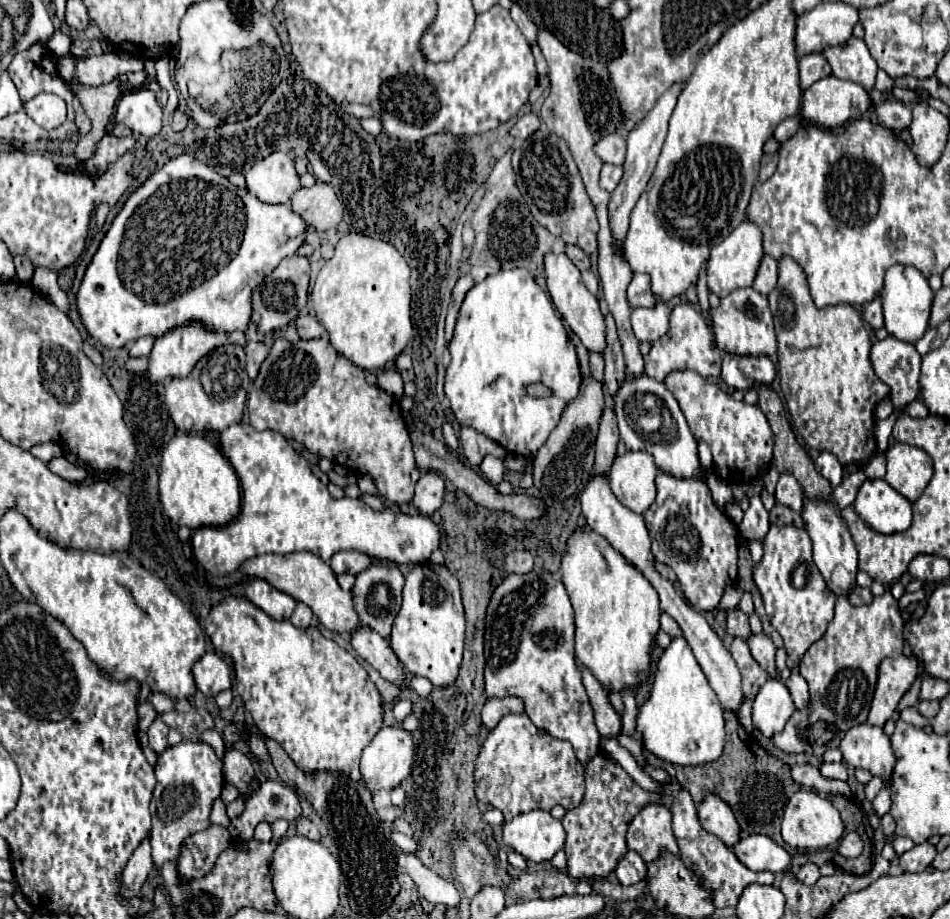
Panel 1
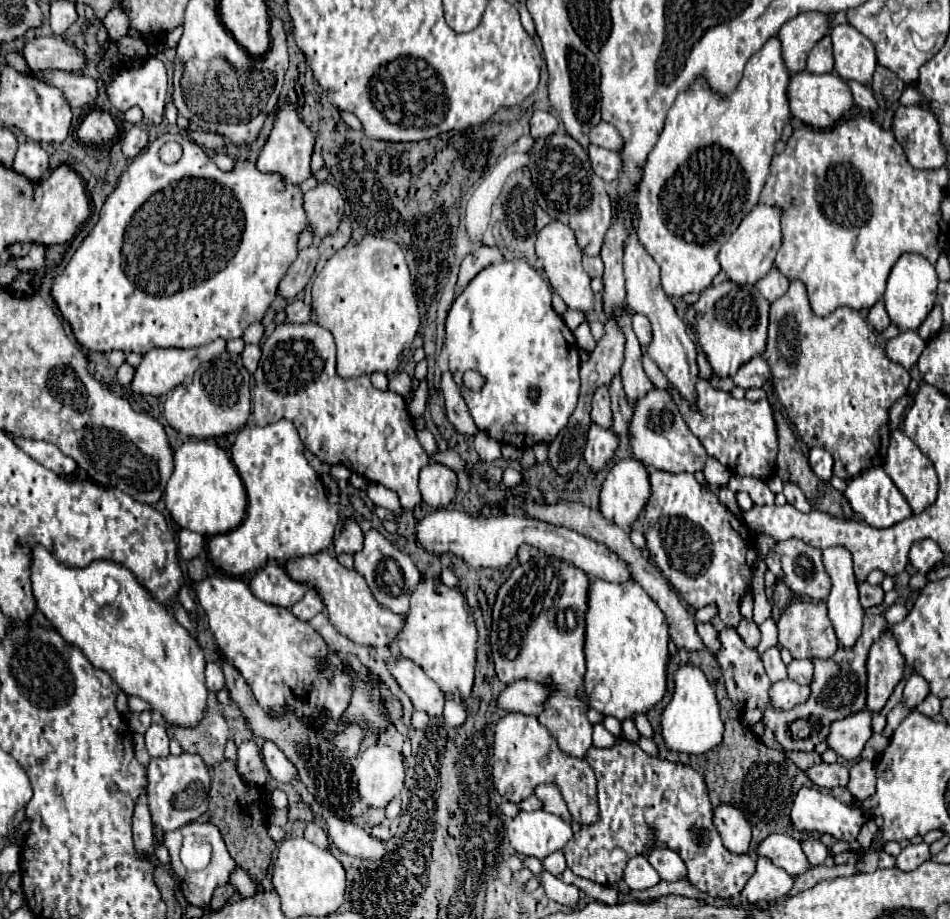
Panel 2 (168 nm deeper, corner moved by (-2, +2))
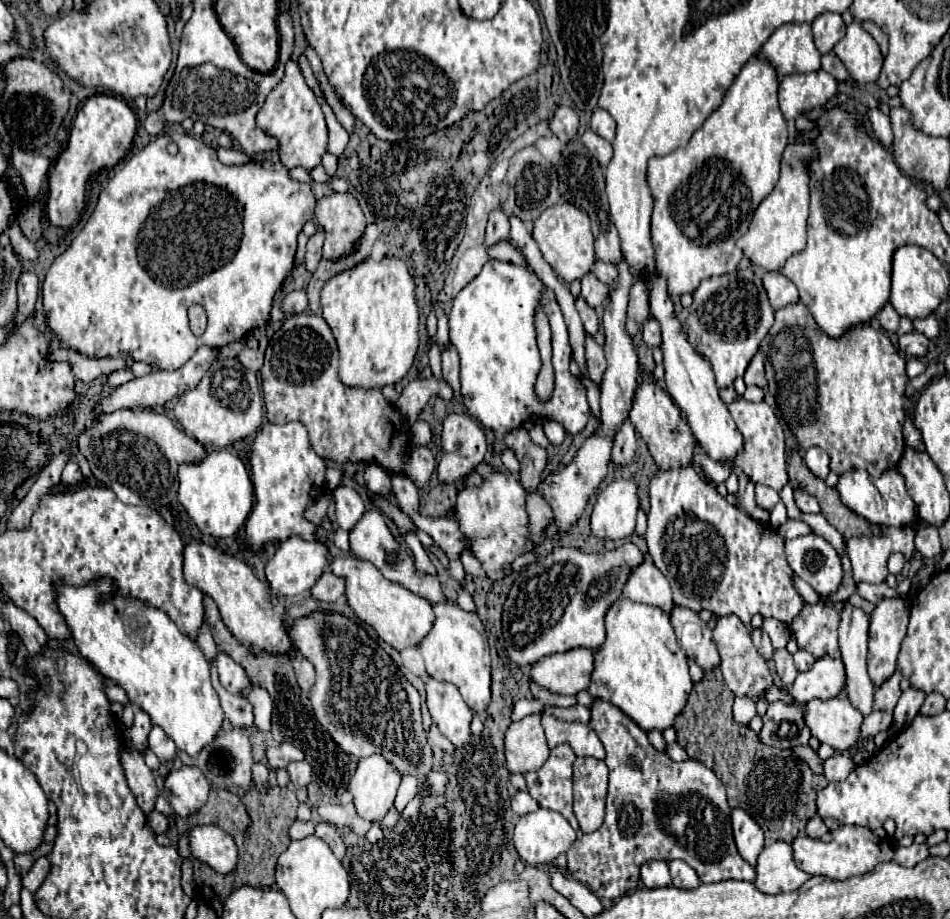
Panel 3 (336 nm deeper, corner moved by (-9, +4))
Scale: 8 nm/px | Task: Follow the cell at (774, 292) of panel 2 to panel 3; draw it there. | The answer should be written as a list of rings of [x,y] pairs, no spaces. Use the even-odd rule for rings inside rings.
[[[767,272],[763,276],[763,286],[765,286],[769,302],[775,310],[799,300],[797,286],[789,278],[785,278],[781,272]]]

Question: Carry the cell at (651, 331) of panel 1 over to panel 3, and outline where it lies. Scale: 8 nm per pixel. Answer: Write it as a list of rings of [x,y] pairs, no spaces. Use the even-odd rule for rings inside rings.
[[[649,318],[645,324],[643,324],[643,340],[649,348],[655,348],[661,344],[661,328],[657,324],[657,320]]]

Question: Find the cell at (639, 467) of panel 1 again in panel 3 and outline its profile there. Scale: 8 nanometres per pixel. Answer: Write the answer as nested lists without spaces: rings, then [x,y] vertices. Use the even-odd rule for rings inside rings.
[[[619,478],[613,480],[599,496],[591,514],[591,532],[605,540],[621,540],[635,532],[639,512],[637,482]]]

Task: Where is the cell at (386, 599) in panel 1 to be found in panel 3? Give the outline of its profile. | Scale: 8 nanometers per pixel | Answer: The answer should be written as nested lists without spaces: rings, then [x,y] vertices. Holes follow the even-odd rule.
[[[369,510],[365,512],[365,516],[357,522],[357,528],[353,528],[353,532],[349,532],[349,542],[351,542],[351,552],[361,558],[371,562],[387,580],[401,584],[403,588],[411,590],[413,594],[429,600],[429,602],[437,602],[437,600],[445,600],[439,580],[429,574],[429,572],[421,572],[415,566],[415,560],[411,556],[409,550],[405,550],[399,540],[395,540],[395,536],[391,534],[391,530],[385,524],[385,518],[377,512],[377,510]]]

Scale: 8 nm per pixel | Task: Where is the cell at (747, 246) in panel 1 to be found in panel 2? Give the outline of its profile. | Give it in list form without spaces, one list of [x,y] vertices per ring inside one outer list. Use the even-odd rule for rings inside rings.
[[[756,204],[744,216],[744,220],[738,226],[738,230],[730,236],[730,240],[726,244],[722,244],[720,264],[722,264],[722,270],[728,274],[728,278],[732,282],[756,284],[760,278],[764,278],[772,270],[778,246],[782,246],[780,218],[782,218],[782,208]]]

